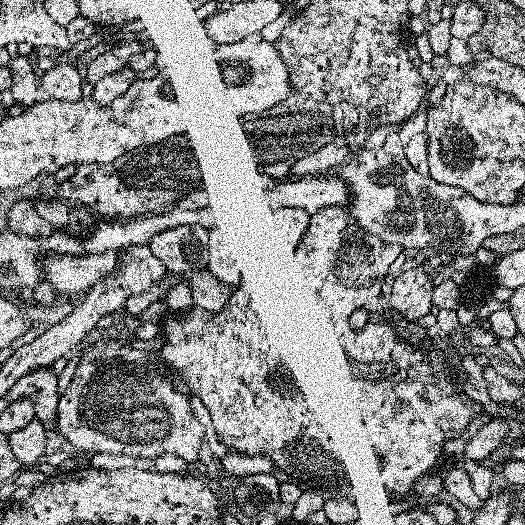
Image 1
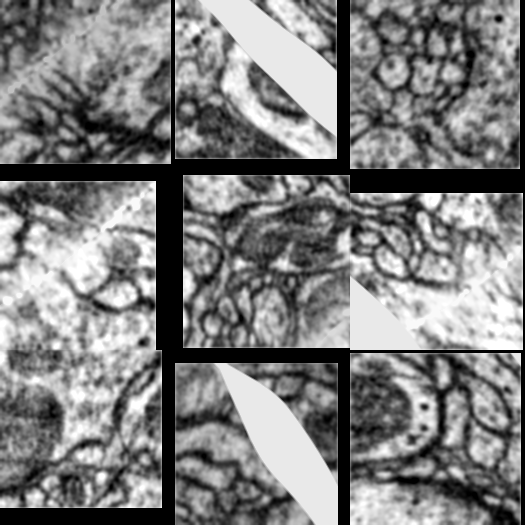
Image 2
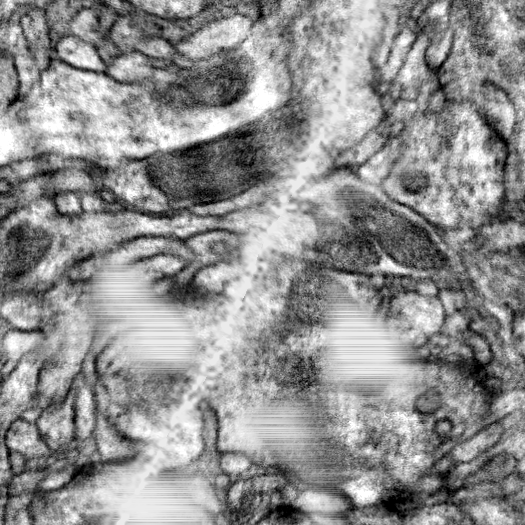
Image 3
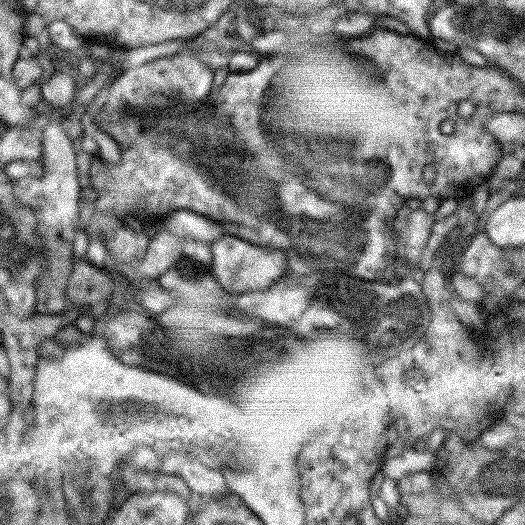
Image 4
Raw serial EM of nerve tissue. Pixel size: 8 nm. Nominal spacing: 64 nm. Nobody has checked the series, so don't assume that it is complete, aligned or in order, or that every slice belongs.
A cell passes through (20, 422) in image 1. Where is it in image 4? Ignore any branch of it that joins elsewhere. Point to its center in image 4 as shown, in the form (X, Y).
(54, 197)

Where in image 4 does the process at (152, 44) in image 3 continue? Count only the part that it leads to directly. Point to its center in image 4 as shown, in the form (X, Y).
(146, 459)

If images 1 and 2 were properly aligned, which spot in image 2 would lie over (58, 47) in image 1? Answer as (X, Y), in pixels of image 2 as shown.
(438, 231)

